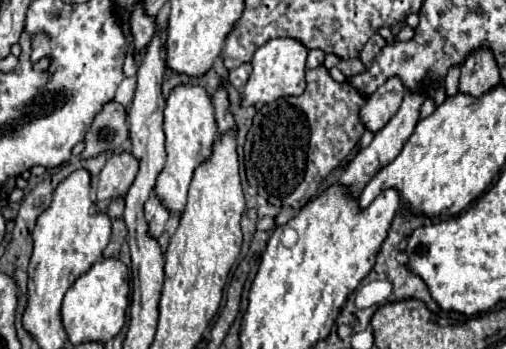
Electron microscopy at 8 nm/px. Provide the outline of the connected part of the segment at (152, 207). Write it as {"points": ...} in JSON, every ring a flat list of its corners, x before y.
{"points":[[155,194,145,202,145,220,147,220,147,226,149,226,151,238,159,238,165,232,165,222,169,220,169,212,157,200]]}

